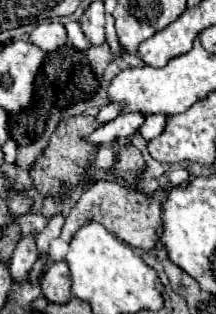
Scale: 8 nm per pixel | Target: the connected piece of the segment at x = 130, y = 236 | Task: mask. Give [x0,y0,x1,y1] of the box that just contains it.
[60,168,192,252]

